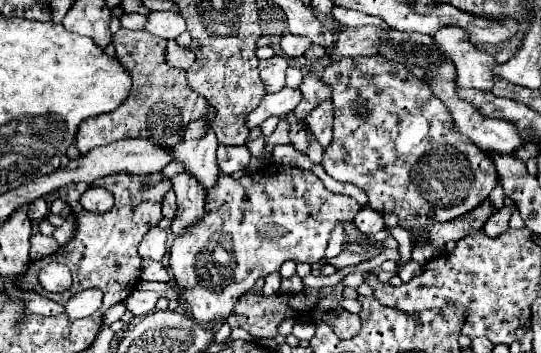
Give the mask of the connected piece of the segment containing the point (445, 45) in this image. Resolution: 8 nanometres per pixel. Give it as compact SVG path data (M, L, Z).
M445 26L435 34L435 46L453 62L457 70L457 84L461 88L475 88L491 92L493 88L493 68L497 62L479 52L461 28Z

